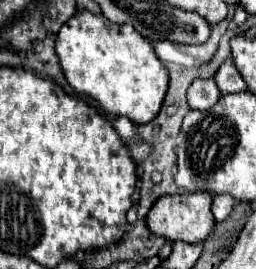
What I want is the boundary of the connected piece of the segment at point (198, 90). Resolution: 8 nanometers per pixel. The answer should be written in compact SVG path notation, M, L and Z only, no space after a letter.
M194 80L188 88L188 104L196 110L208 110L220 100L220 90L214 80Z

